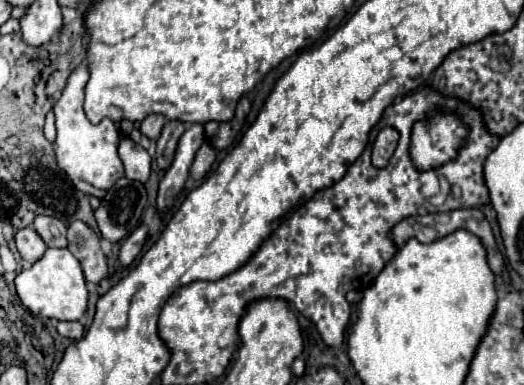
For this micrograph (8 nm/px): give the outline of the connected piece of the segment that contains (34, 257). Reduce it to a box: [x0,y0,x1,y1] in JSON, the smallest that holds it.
[16,227,46,265]

